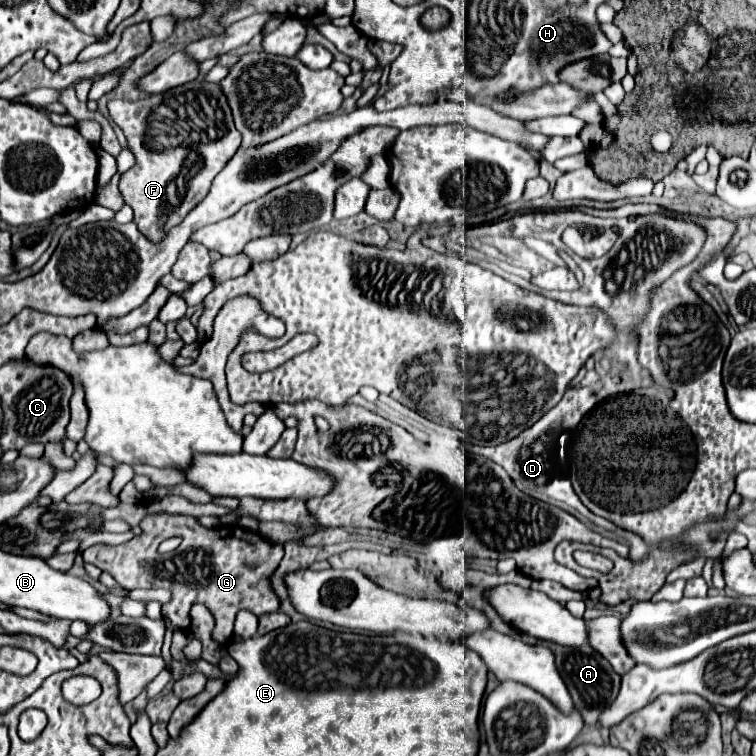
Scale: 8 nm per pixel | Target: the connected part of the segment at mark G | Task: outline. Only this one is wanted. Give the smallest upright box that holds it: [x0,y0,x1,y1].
[83,514,283,646]

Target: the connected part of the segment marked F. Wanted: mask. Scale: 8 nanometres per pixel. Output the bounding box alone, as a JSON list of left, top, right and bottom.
[109,78,241,242]

